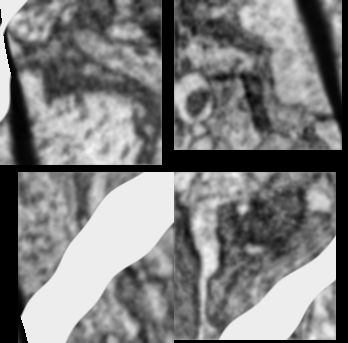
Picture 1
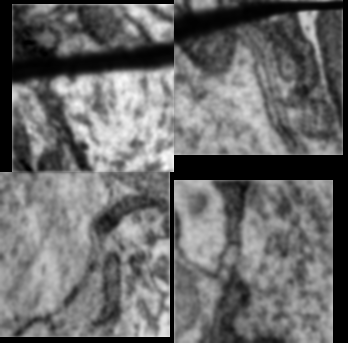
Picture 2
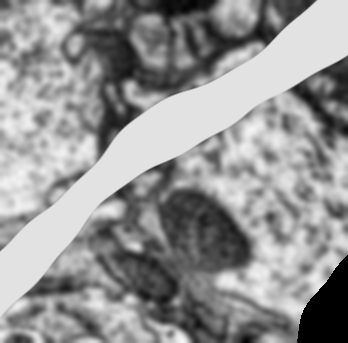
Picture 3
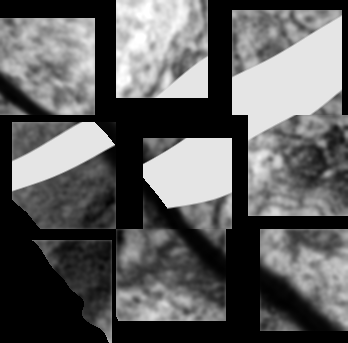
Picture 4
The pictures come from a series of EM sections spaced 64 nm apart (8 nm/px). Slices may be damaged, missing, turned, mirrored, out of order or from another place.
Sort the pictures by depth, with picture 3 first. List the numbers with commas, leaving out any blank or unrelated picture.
3, 2, 1, 4

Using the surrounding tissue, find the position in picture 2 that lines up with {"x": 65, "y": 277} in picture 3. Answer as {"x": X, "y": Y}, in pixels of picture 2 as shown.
{"x": 100, "y": 301}

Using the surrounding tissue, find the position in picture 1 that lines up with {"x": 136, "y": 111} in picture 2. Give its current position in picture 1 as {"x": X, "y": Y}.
{"x": 79, "y": 151}

